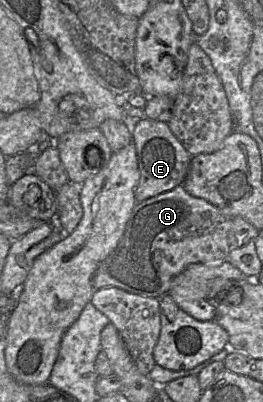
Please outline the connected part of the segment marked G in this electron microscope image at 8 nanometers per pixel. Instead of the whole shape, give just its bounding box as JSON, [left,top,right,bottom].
[93,185,232,299]

